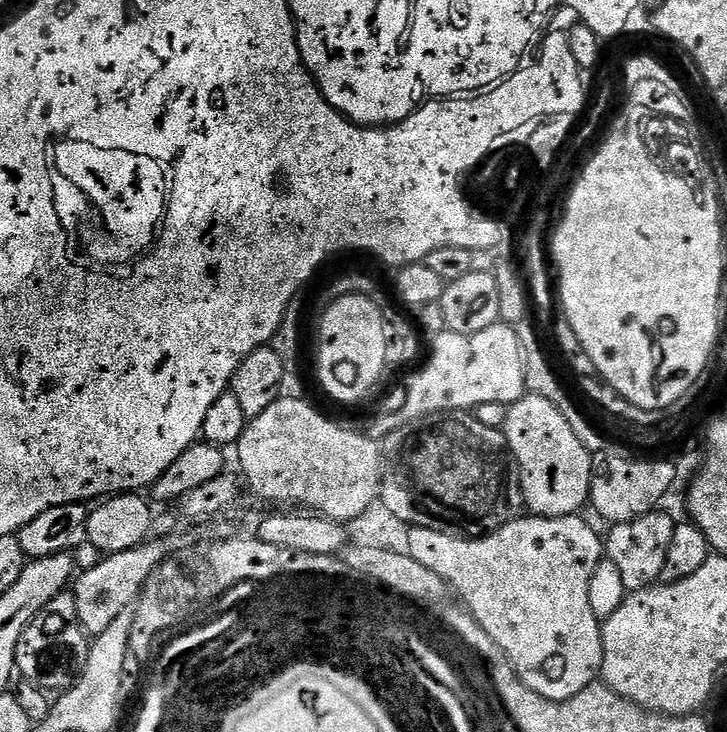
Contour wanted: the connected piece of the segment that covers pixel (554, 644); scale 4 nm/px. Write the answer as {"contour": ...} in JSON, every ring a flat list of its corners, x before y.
{"contour":[[531,514,521,515,520,519,512,520,506,526,502,526,496,532,477,535,475,538,465,538,463,535,451,536,448,530,439,532,438,530,430,530,429,528,409,527,408,547,406,552,413,556,422,566,426,566,427,570,432,570,438,577,442,578,453,593,460,595,463,607,469,616,473,616,478,622,478,626,482,626,482,630,486,630,486,634,490,634,493,642,502,650,502,654,508,659,516,677,526,686,530,686,530,690,534,690,538,694,542,694,542,698,550,698,551,700,569,700,574,698,574,694,582,694,582,690,586,690,586,686,597,683,598,677,601,675,600,667,602,666,602,658,604,657,604,647,602,646,602,634,600,629,602,622,598,618,594,618,594,610,590,610,590,577,594,575,594,570,598,570,598,562,605,559,604,541,601,533,596,533,586,521,583,515,559,516,558,518,550,518,549,516,533,516]]}

